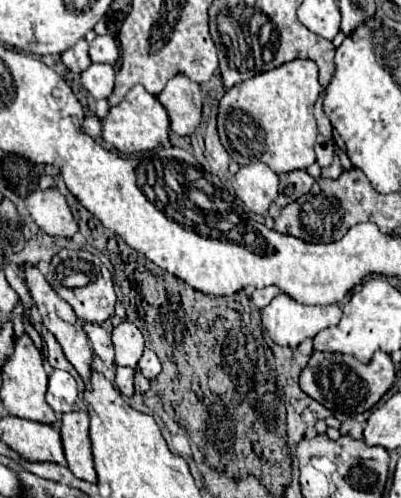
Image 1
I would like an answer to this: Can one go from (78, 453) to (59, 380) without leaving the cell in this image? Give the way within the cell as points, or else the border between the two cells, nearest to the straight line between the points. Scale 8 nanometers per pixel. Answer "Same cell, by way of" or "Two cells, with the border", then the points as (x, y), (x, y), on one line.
Two cells, with the border (59, 417), (61, 417), (64, 413), (81, 411)

